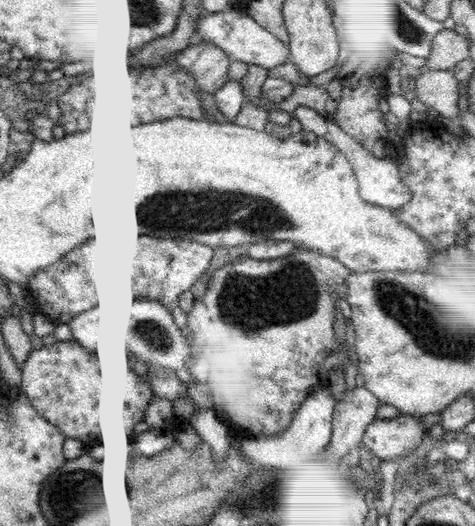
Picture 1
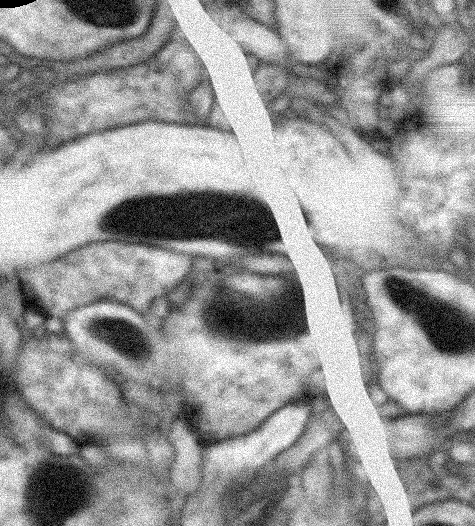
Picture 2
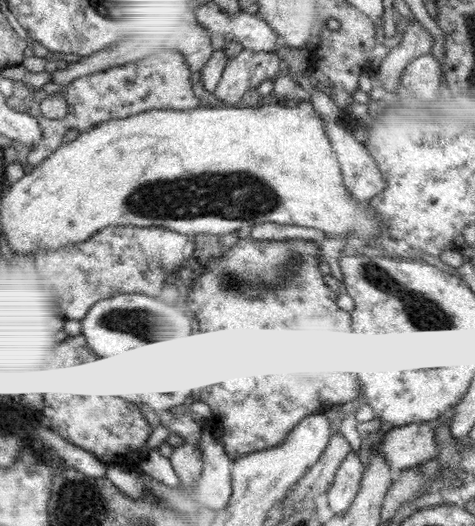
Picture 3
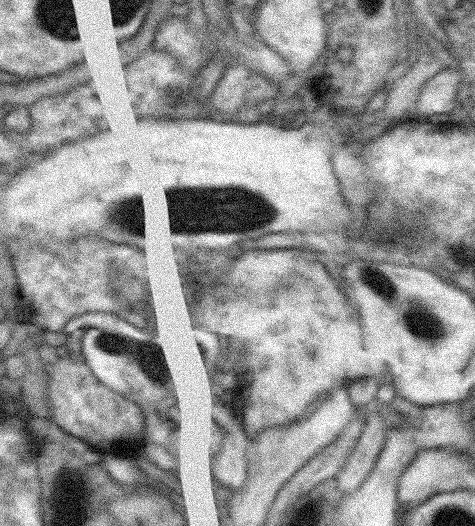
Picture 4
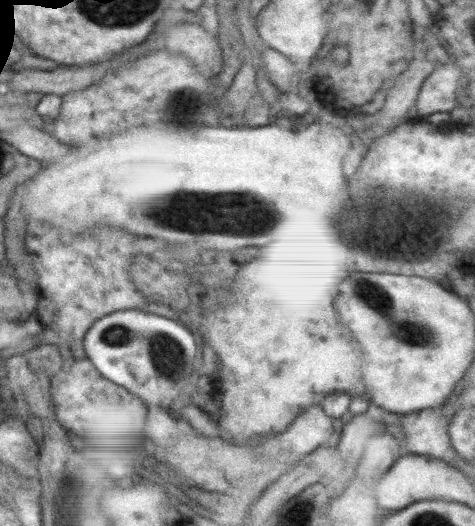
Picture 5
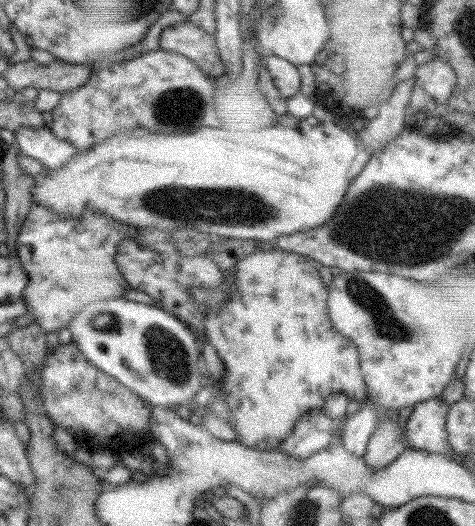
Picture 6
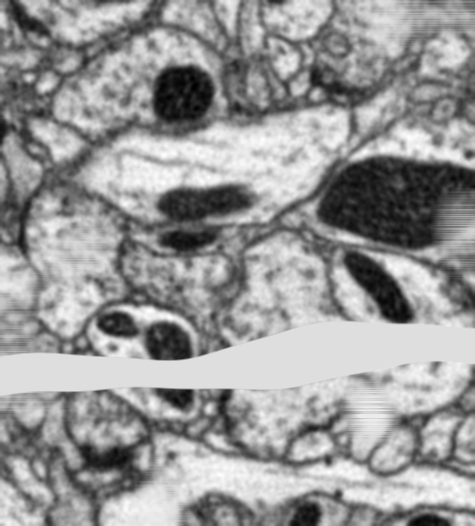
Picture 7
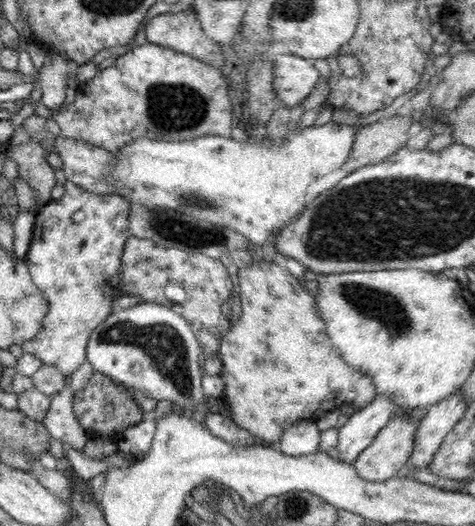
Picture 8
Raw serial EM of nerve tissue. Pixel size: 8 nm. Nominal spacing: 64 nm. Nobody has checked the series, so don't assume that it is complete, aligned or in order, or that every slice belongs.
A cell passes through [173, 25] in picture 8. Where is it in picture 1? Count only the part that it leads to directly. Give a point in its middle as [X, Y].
[208, 64]

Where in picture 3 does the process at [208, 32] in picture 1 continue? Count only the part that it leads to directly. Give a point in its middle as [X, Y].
[253, 33]

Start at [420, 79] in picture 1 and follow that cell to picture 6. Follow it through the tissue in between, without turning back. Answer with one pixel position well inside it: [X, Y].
[434, 82]

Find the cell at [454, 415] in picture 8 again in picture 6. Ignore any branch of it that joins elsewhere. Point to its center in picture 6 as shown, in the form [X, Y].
[427, 431]

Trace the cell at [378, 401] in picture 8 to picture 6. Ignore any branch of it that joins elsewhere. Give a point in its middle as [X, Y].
[360, 429]

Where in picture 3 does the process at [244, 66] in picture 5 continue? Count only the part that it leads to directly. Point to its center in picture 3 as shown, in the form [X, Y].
[247, 70]

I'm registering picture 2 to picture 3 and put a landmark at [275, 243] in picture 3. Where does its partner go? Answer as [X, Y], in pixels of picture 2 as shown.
[280, 279]

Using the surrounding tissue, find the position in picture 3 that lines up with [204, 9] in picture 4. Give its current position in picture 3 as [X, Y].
[214, 0]

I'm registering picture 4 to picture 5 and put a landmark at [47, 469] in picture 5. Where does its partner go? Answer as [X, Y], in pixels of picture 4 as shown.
[46, 470]

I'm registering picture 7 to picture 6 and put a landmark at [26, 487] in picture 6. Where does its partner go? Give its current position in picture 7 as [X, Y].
[40, 505]

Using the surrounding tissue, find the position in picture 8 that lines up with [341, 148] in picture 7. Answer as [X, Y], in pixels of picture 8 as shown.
[333, 173]

